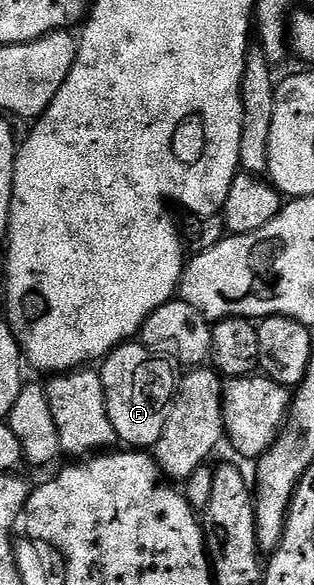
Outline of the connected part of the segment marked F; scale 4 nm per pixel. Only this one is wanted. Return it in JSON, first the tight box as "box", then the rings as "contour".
{"box":[99,342,178,450],"contour":[[[140,342],[121,344],[104,357],[99,374],[106,390],[108,417],[117,437],[121,441],[125,440],[128,443],[125,445],[129,449],[152,450],[155,449],[158,438],[162,438],[162,426],[166,426],[166,418],[172,410],[174,397],[178,391],[178,375],[176,376],[175,370],[177,371],[172,360],[156,355]]]}

